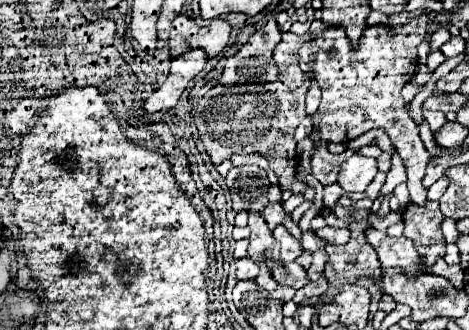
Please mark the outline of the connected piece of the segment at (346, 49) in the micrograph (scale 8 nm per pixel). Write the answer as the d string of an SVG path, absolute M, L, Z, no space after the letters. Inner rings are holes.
M419 16L413 18L409 26L369 26L359 38L357 48L351 46L341 28L327 28L317 38L305 42L299 50L301 60L311 66L313 78L323 90L319 106L320 138L328 143L346 143L373 128L385 130L403 160L407 170L407 188L415 204L425 204L427 200L427 188L421 184L421 180L429 164L429 154L419 138L417 124L409 118L401 88L417 70L417 46L423 42L425 34L427 16Z

